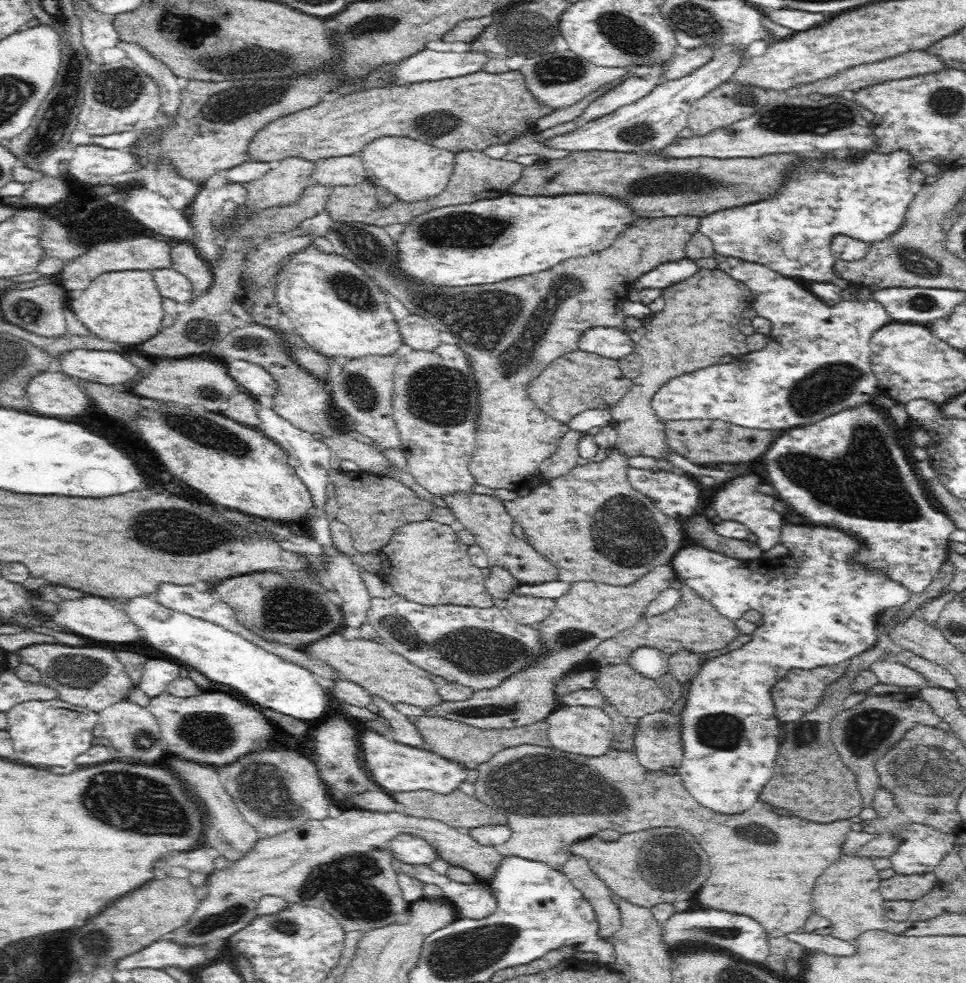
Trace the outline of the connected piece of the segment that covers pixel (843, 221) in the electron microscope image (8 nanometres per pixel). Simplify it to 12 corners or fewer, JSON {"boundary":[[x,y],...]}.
{"boundary":[[912,153],[803,171],[700,217],[715,252],[828,280],[830,242],[898,228]]}

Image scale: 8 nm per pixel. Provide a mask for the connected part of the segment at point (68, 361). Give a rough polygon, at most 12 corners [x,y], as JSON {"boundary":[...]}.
{"boundary":[[76,348],[56,354],[75,380],[114,385],[134,376],[114,352]]}

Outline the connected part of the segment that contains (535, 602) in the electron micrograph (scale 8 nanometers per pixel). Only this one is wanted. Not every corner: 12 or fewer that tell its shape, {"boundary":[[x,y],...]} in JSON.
{"boundary":[[508,596],[516,622],[534,626],[547,618],[553,599]]}

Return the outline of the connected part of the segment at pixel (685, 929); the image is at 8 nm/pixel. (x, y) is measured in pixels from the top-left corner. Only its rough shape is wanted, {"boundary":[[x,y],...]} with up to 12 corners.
{"boundary":[[716,910],[677,912],[662,924],[667,946],[707,945],[766,962],[762,925]]}

